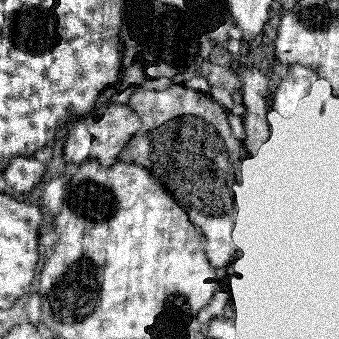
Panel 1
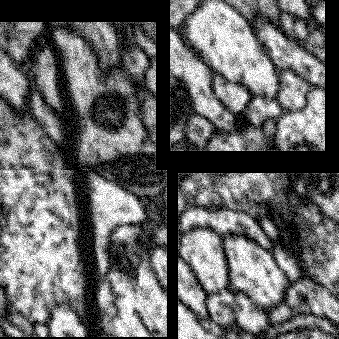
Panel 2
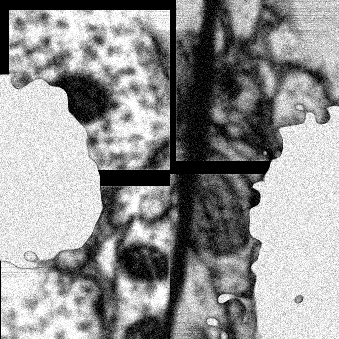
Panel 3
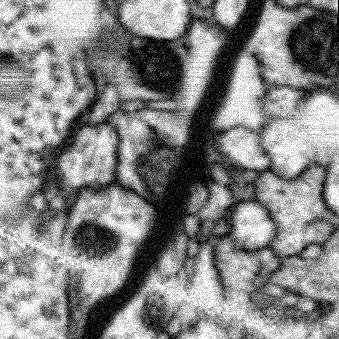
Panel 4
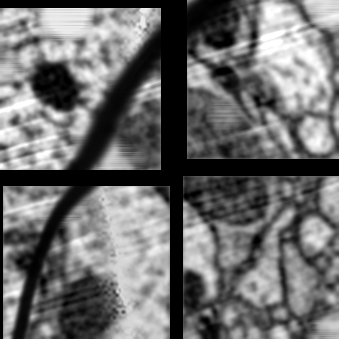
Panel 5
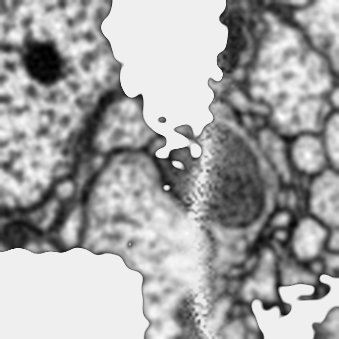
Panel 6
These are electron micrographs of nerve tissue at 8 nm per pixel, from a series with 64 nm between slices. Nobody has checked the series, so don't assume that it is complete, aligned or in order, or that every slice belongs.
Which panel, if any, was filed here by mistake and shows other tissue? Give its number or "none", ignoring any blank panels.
2

